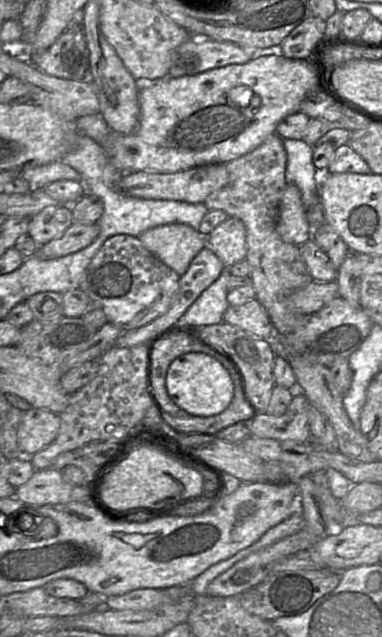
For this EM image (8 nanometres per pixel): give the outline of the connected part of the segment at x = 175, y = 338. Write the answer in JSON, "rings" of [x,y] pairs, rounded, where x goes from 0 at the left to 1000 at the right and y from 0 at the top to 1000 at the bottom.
{"rings":[[[458,521],[408,535],[398,546],[398,606],[406,619],[419,623],[429,614],[427,598],[435,597],[437,582],[450,567],[471,557],[495,553],[526,553],[560,559],[597,581],[586,570],[594,560],[552,543],[531,538],[482,521]]]}

